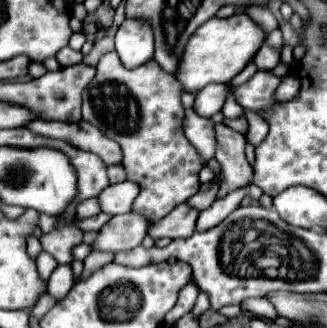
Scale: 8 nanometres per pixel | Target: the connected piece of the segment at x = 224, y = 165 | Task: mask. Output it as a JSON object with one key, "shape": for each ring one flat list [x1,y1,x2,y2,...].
{"shape":[[217,125,217,153,215,159,221,165,223,181,219,189,219,197,225,197,229,191,251,185,253,167,245,157,245,135,233,131,227,125]]}

